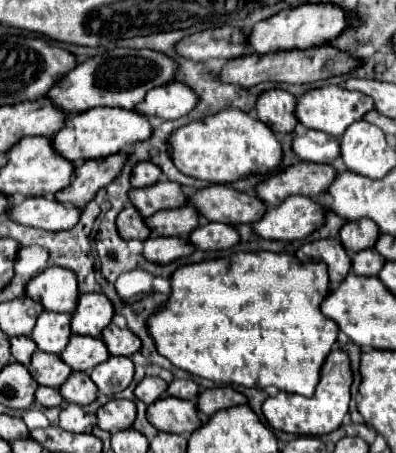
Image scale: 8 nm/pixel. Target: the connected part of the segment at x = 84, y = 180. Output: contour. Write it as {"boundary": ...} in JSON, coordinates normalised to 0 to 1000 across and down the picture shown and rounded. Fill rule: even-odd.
{"boundary":[[[308,338],[263,351],[212,355],[187,373],[187,391],[177,408],[136,430],[141,444],[207,461],[237,435],[237,422],[247,422],[247,413],[268,413],[268,404],[278,404],[278,395],[298,386],[313,355],[318,351],[308,351]]]}

